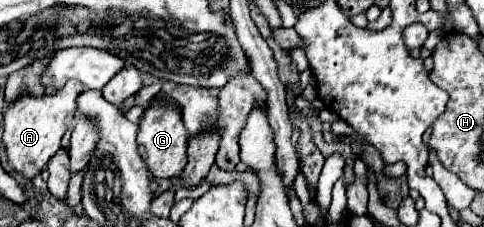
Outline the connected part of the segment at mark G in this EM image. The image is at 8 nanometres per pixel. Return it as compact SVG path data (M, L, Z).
M145 107L139 121L137 145L139 155L147 163L153 177L171 179L173 175L179 175L187 163L187 135L181 115L177 115L177 107Z

